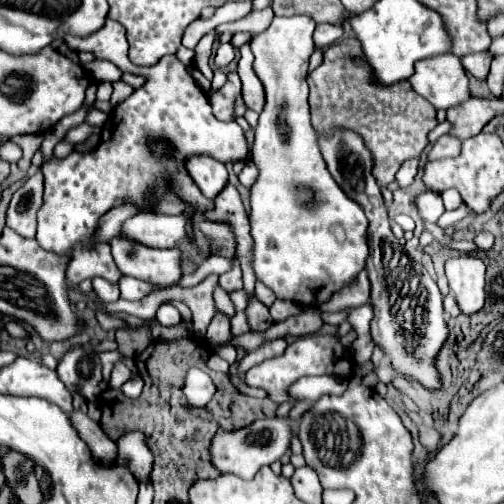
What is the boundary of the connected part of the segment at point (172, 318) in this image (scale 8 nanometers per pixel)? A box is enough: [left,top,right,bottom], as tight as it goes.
[155,302,183,326]

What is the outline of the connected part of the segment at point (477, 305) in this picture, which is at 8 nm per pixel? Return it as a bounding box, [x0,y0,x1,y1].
[445,256,485,314]

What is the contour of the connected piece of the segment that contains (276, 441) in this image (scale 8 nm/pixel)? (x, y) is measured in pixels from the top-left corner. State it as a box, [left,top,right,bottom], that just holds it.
[209,418,291,480]

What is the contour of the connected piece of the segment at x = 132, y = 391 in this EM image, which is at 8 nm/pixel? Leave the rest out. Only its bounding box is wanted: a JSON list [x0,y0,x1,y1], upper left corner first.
[121,375,144,399]

